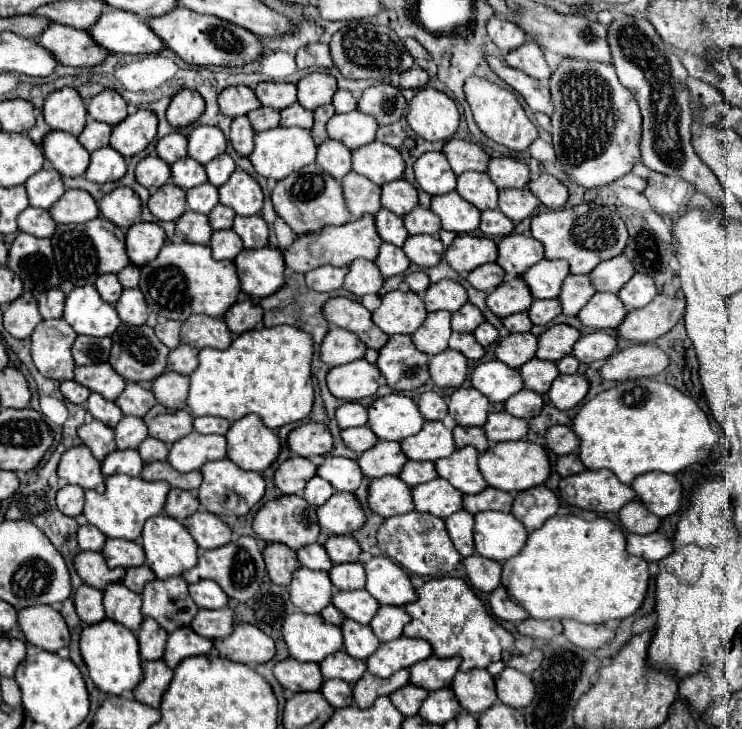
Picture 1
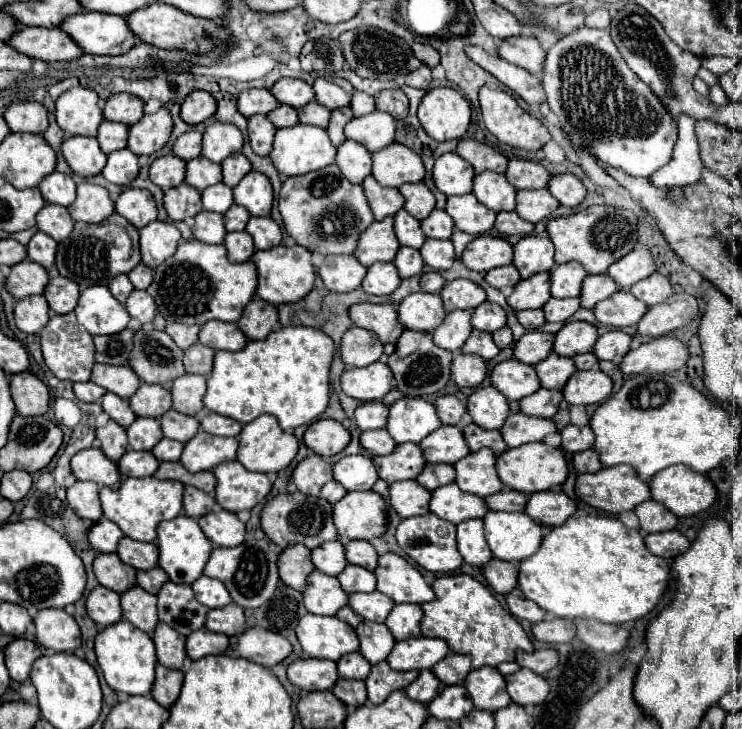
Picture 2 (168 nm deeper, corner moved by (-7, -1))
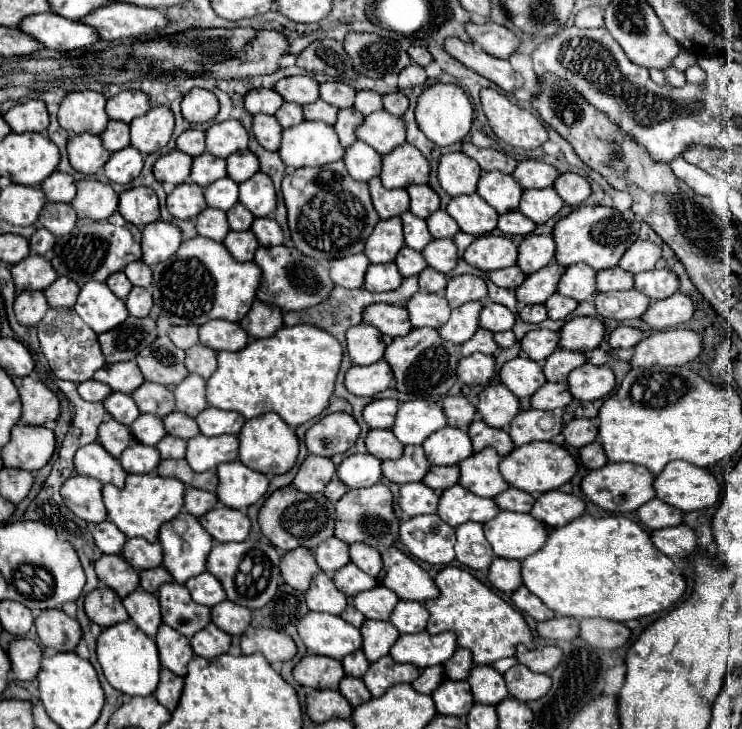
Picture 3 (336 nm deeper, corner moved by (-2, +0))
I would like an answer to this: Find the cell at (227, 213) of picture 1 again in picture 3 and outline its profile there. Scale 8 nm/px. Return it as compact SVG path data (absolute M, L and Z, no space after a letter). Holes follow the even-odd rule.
M242 204L234 206L234 210L228 210L226 214L228 214L228 222L230 222L232 230L250 230L250 226L254 222L254 214Z

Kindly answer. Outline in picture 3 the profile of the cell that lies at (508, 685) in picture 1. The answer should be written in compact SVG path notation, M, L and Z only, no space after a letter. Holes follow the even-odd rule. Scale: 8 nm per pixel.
M516 664L514 668L510 668L504 674L504 680L510 690L510 696L522 702L530 702L530 698L536 698L536 700L542 698L552 686L552 680L548 674L532 672L524 664Z

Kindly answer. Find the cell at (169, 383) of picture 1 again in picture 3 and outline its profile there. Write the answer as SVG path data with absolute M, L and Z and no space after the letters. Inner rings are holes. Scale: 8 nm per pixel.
M188 374L182 384L174 388L176 410L196 418L206 406L206 380L198 374Z

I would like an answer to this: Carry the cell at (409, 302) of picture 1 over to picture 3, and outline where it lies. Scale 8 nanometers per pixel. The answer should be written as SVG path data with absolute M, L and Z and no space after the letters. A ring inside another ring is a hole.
M416 292L408 300L406 308L410 312L410 322L414 328L422 328L422 326L440 328L450 318L450 304L444 296L438 294Z

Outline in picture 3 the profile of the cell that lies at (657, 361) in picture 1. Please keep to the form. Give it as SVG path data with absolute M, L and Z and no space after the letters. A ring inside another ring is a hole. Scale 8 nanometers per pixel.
M672 328L654 332L636 344L632 366L682 366L702 352L702 336L694 330Z

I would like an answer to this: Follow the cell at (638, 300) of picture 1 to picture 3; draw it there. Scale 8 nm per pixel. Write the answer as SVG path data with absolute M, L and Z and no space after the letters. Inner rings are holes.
M654 268L654 270L648 270L648 272L640 272L640 274L634 276L634 282L636 282L634 288L644 292L652 300L668 298L680 286L676 272L670 270L670 268Z

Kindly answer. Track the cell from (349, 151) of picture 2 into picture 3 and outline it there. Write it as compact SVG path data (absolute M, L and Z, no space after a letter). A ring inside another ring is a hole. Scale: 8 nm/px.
M354 142L344 154L346 168L354 180L370 180L382 170L382 156L366 142Z

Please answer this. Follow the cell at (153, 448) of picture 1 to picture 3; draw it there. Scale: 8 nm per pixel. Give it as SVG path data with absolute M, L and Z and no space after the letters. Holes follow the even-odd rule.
M164 436L158 446L162 458L184 458L186 456L186 440L176 436Z

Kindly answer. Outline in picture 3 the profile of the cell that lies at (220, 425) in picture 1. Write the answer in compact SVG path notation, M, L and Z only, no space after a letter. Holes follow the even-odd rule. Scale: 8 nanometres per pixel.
M206 408L196 418L200 432L206 436L220 436L220 434L238 434L246 422L246 418L238 412L224 412L218 408Z

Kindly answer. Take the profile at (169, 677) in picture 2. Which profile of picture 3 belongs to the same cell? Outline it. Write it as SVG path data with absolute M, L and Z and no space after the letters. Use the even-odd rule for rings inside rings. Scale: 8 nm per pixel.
M162 668L162 672L160 672L160 684L158 684L158 690L154 692L154 696L158 698L158 702L162 706L166 706L170 712L174 712L176 706L178 706L182 688L184 688L184 678L176 676L174 672L170 672L166 668Z

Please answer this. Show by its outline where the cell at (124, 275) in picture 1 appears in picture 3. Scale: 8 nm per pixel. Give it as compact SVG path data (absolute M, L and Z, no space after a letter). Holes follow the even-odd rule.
M142 260L138 262L130 262L126 268L124 268L128 280L134 284L134 286L150 286L152 284L152 270L150 266L146 266Z

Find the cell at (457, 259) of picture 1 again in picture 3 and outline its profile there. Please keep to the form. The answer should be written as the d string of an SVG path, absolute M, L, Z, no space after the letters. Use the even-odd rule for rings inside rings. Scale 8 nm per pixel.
M478 236L464 252L464 260L486 272L508 268L518 260L518 246L506 236Z

